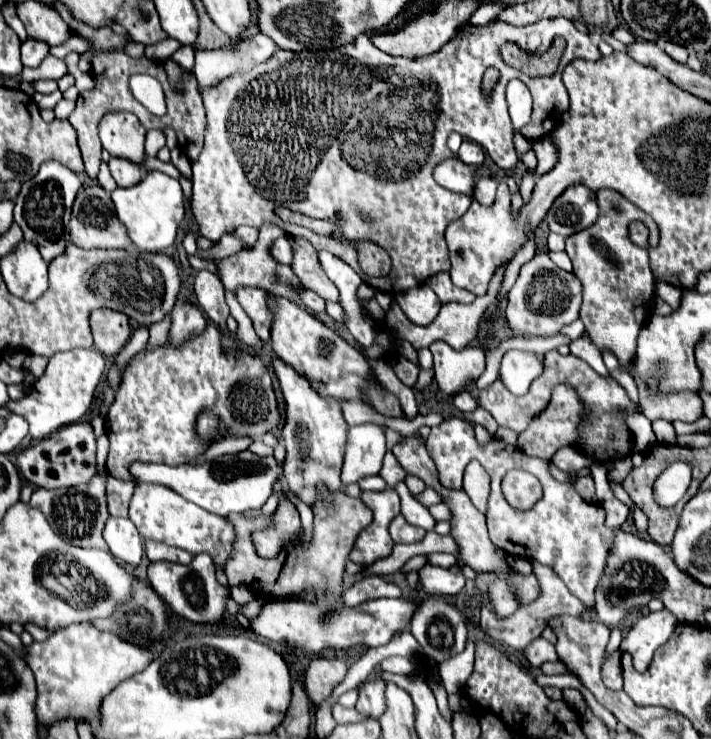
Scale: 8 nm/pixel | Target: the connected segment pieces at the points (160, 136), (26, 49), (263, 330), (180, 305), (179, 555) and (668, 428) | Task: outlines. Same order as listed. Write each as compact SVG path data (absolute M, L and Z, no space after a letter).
M149 130L145 139L146 154L156 157L158 151L165 146L165 136L161 130Z
M28 37L24 43L22 43L22 63L26 67L38 67L42 63L42 59L48 55L48 45L46 41L40 41L40 39L32 39Z
M238 289L236 299L240 301L246 315L252 319L256 335L264 343L268 343L270 341L272 313L268 313L268 307L266 307L266 291L262 291L262 289Z
M180 297L170 311L172 317L172 329L170 329L170 343L184 343L188 337L200 333L204 329L206 319L202 311L188 299Z
M146 541L146 555L150 561L176 561L176 563L184 563L188 565L192 561L192 555L186 553L184 549L172 547L172 545L164 545L160 541Z
M656 419L652 423L652 427L654 427L654 433L658 437L658 443L662 443L662 445L676 445L676 433L674 433L674 427L672 427L670 421Z

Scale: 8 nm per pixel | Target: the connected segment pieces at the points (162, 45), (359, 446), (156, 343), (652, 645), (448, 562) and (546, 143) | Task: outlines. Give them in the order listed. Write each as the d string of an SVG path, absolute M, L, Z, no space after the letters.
M168 37L155 45L146 46L145 55L149 59L161 61L170 57L172 53L179 49L179 46L181 44L178 41Z
M364 423L348 427L346 457L342 467L342 483L356 483L362 477L376 475L386 453L386 435L382 425Z
M166 317L164 321L160 321L160 323L156 323L156 325L152 325L150 327L150 341L146 343L146 351L150 351L150 349L156 349L156 347L160 347L160 345L164 345L164 341L166 341L166 335L168 335L168 329L170 329L170 317Z
M668 611L651 612L648 617L642 617L630 631L624 635L620 649L632 653L636 669L644 671L650 661L652 653L658 645L664 645L676 627L676 617Z
M430 553L430 555L426 555L426 559L428 559L428 563L443 568L449 568L457 562L456 557L448 553Z
M544 137L540 141L532 143L532 151L536 153L538 159L538 167L536 167L536 177L548 173L554 165L556 165L556 147L550 141L550 137Z

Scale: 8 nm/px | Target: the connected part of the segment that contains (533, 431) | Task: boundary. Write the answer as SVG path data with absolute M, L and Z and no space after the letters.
M556 385L552 389L550 403L536 417L532 417L528 429L518 435L518 447L524 449L524 453L528 453L528 455L552 459L552 455L560 447L564 447L564 445L578 445L578 439L580 439L578 425L584 419L584 415L586 415L586 407L580 401L576 389L570 387L570 385Z

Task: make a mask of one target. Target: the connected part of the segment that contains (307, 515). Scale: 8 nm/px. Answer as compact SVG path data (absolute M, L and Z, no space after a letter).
M288 489L286 490L285 497L290 499L294 505L296 505L301 519L302 527L305 529L304 541L308 542L312 535L312 526L313 526L313 513L309 506L305 503L302 503L297 499L297 497Z

